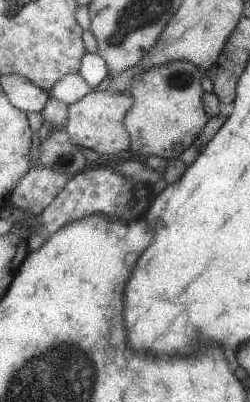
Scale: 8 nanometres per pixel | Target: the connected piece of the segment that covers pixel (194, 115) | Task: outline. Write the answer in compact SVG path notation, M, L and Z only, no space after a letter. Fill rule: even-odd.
M178 60L141 70L129 82L129 95L133 106L124 118L124 127L129 133L129 148L141 156L156 156L162 159L176 159L179 154L201 134L208 121L204 111L201 78L205 74L191 62Z

